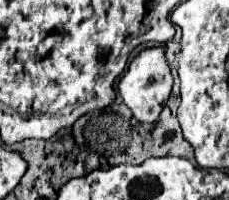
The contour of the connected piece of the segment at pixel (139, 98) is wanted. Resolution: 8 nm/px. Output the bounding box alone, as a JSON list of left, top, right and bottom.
[119,47,173,123]

